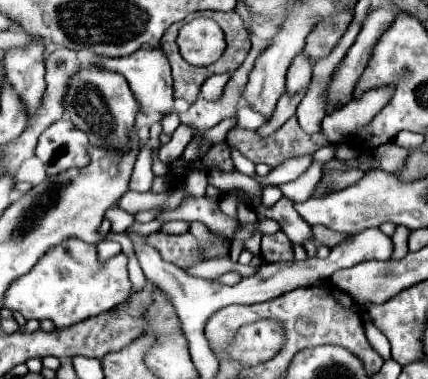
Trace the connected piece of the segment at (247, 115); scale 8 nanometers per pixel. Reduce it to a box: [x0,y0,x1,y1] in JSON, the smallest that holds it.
[237,107,267,129]

